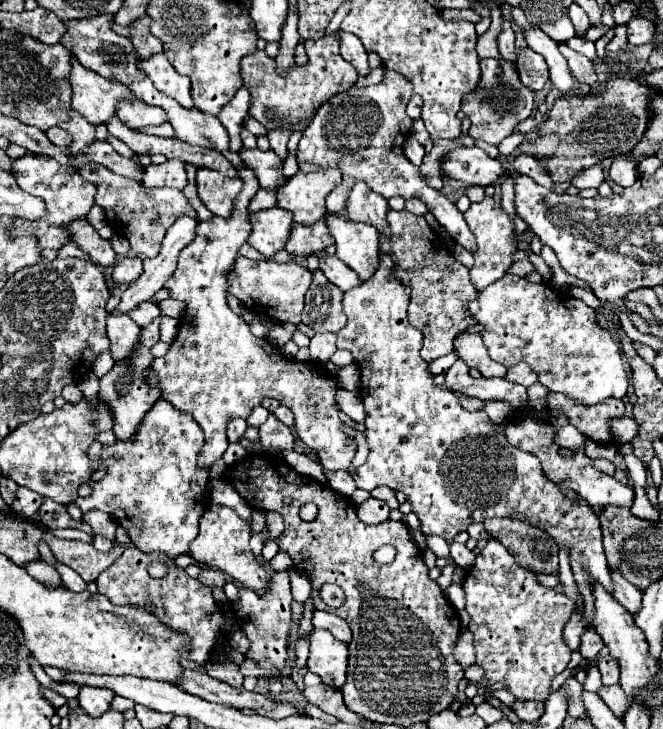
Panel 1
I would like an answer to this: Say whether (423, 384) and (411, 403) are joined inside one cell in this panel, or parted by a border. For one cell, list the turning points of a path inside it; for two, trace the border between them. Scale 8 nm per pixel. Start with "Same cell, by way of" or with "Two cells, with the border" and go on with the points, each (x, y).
Same cell, by way of (409, 402)

